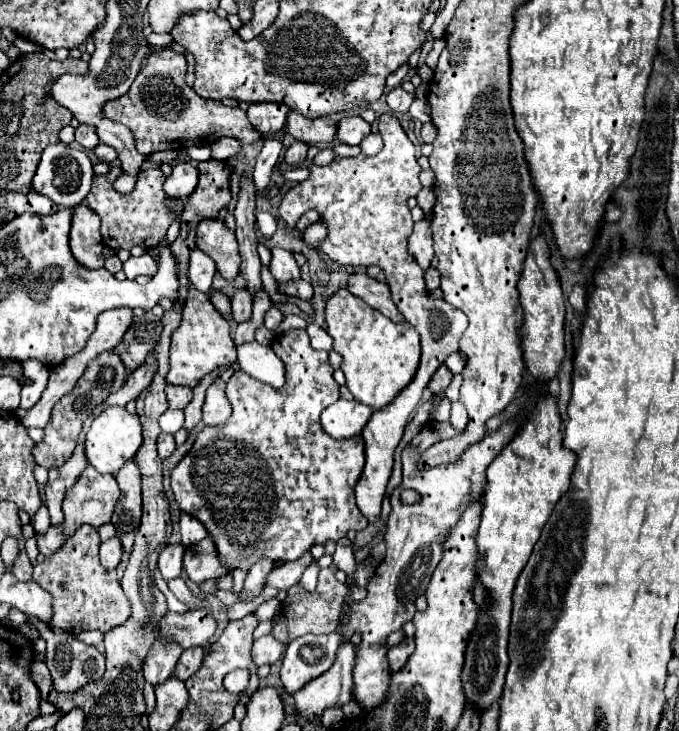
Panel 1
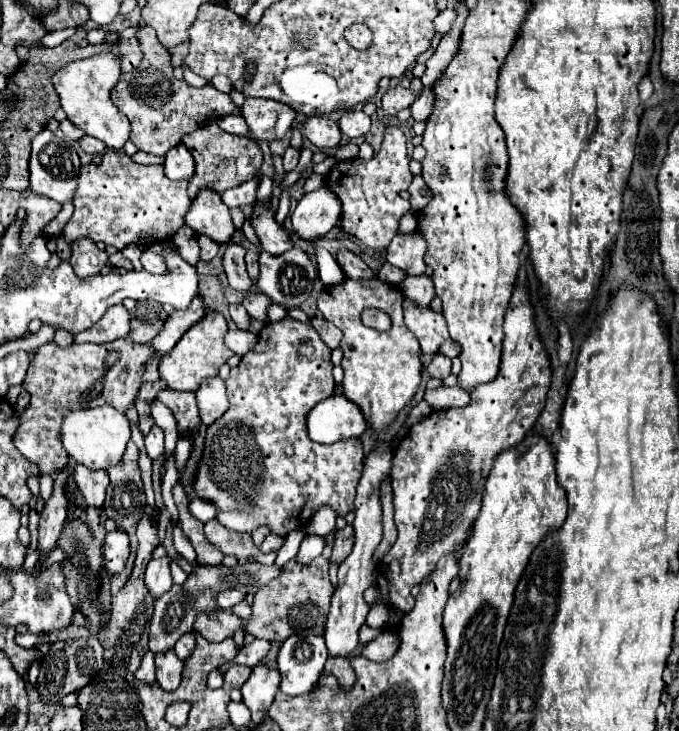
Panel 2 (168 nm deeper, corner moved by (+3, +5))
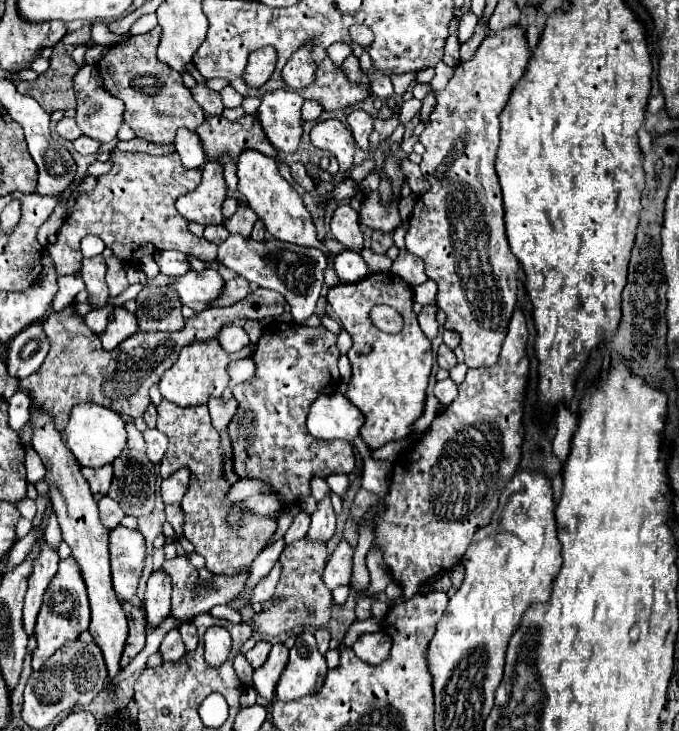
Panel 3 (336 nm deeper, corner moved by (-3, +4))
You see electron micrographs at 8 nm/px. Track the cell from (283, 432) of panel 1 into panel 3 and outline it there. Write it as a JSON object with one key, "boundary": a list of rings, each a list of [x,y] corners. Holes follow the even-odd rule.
{"boundary":[[[295,321],[269,323],[267,327],[263,327],[261,339],[253,349],[253,361],[257,365],[255,377],[233,389],[233,397],[237,399],[239,409],[227,431],[233,443],[235,473],[239,475],[239,479],[263,479],[271,483],[273,487],[271,495],[277,495],[277,499],[285,507],[293,507],[301,503],[301,497],[309,493],[309,481],[313,477],[325,479],[327,475],[333,475],[333,473],[349,475],[355,467],[353,447],[349,441],[315,439],[305,427],[307,407],[321,393],[335,393],[339,389],[339,371],[337,371],[339,349],[335,341],[337,337],[325,327],[307,327]]]}

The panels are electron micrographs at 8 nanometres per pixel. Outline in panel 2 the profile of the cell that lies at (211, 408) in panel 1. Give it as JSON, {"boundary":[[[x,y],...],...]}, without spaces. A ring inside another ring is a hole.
{"boundary":[[[219,376],[205,378],[195,394],[197,394],[199,416],[201,416],[201,422],[205,426],[213,424],[229,408],[229,400],[227,400],[227,394],[225,394],[225,382]]]}

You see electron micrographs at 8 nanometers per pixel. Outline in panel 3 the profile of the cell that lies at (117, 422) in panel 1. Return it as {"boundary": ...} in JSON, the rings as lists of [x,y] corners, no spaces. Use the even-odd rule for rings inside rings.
{"boundary":[[[81,403],[71,411],[69,423],[65,427],[65,441],[81,467],[103,467],[111,463],[115,455],[119,455],[119,451],[123,451],[125,447],[125,421],[107,407],[101,407],[97,403]]]}

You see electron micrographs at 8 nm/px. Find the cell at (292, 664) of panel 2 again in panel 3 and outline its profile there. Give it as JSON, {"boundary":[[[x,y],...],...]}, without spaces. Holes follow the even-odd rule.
{"boundary":[[[305,631],[299,635],[295,647],[291,647],[289,663],[275,687],[275,697],[279,701],[293,701],[305,695],[313,695],[321,689],[325,675],[325,657],[319,655],[315,637]]]}

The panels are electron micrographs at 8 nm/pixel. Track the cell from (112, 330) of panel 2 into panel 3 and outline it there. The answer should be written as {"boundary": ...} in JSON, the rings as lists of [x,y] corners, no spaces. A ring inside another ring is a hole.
{"boundary":[[[117,307],[113,313],[113,321],[99,335],[99,339],[101,339],[105,351],[113,351],[121,341],[125,341],[135,331],[137,331],[137,317],[129,311],[125,311],[123,307]]]}

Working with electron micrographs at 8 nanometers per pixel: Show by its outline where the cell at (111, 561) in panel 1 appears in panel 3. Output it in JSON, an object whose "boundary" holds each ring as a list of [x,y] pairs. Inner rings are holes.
{"boundary":[[[117,527],[109,535],[111,551],[111,577],[113,589],[119,599],[129,601],[145,567],[145,537],[139,531]]]}

